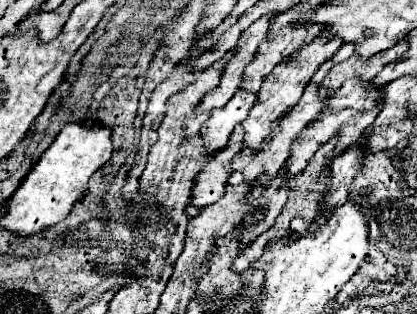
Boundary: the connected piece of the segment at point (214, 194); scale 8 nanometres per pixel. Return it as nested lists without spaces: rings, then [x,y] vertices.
[[[237,125],[227,147],[217,151],[213,159],[209,159],[207,165],[201,167],[201,171],[197,173],[189,205],[203,209],[223,195],[227,177],[231,173],[231,159],[241,151],[241,141],[243,141],[243,127]]]

